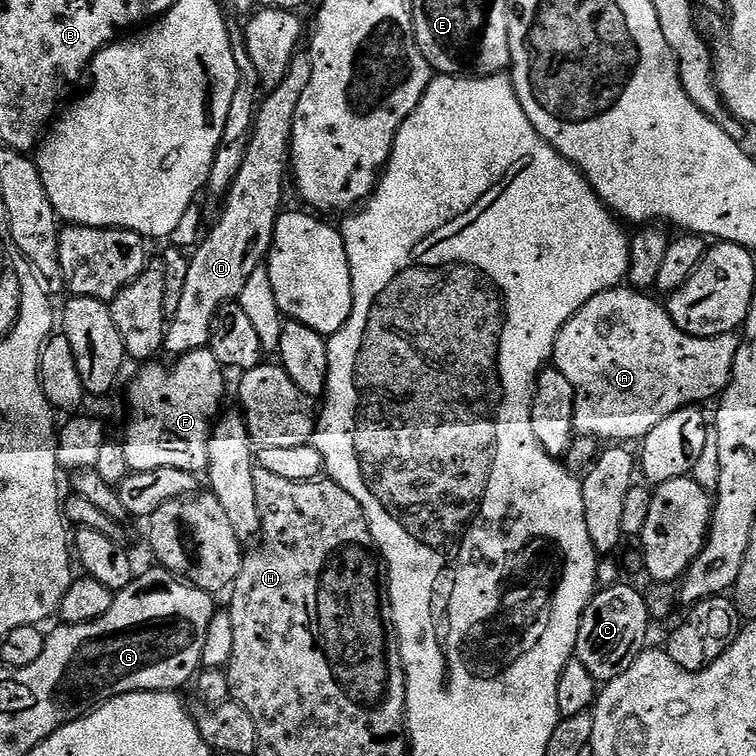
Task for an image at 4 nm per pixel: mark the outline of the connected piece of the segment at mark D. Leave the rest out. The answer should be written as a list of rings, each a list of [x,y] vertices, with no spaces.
[[[297,54],[292,57],[291,62],[288,63],[288,73],[282,82],[278,82],[278,86],[271,89],[267,93],[268,96],[259,101],[256,110],[256,120],[252,124],[252,134],[248,138],[248,149],[246,150],[246,158],[242,158],[242,170],[238,170],[238,178],[234,178],[232,185],[228,187],[227,196],[223,197],[222,204],[224,204],[224,213],[220,216],[220,221],[212,228],[212,233],[201,242],[196,248],[196,253],[191,253],[188,269],[186,270],[186,286],[182,286],[182,299],[178,302],[178,310],[167,321],[166,331],[164,333],[164,352],[169,357],[175,358],[177,356],[184,356],[190,350],[198,350],[199,348],[208,347],[208,339],[210,338],[210,322],[214,322],[214,314],[218,314],[218,310],[223,304],[231,304],[239,301],[242,294],[243,287],[246,286],[246,282],[250,281],[250,276],[262,268],[265,263],[268,251],[272,249],[272,239],[274,238],[274,230],[276,229],[276,220],[280,217],[282,211],[282,205],[280,203],[284,200],[284,176],[289,175],[290,164],[289,160],[292,155],[292,127],[294,126],[294,114],[298,110],[298,98],[302,98],[302,94],[306,91],[306,86],[310,86],[310,74],[312,73],[312,62],[307,55]]]

